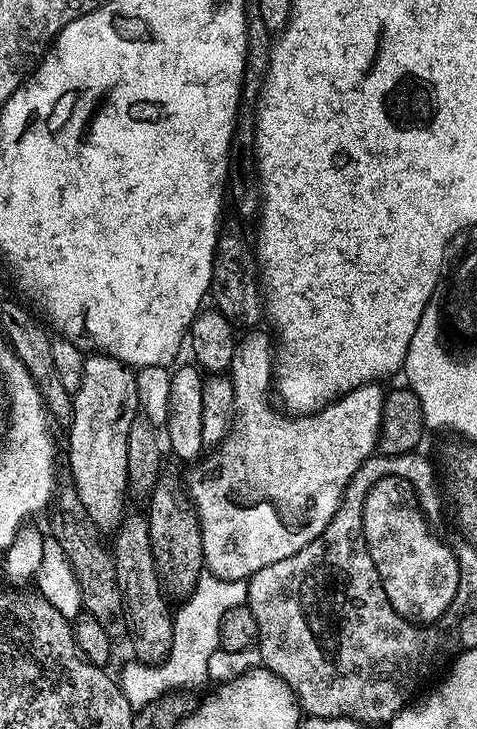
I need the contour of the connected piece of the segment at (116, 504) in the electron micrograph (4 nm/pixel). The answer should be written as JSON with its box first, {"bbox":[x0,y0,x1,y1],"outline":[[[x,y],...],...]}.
{"bbox":[67,355,139,534],"outline":[[[89,355],[84,362],[82,386],[72,398],[67,467],[75,481],[78,498],[100,534],[115,534],[126,515],[127,439],[139,411],[136,372],[112,356]]]}

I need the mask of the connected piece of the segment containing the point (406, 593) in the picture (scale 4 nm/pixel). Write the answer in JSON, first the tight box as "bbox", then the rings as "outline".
{"bbox":[363,476,460,626],"outline":[[[399,476],[379,479],[363,503],[363,532],[371,561],[395,612],[412,623],[428,626],[439,621],[450,602],[454,602],[460,581],[460,561],[455,551],[451,552],[438,537],[430,534],[417,506],[419,499],[407,486],[406,479]]]}

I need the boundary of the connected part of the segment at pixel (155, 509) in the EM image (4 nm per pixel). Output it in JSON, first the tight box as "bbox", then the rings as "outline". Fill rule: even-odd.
{"bbox":[146,478,205,601],"outline":[[[167,478],[161,479],[146,505],[148,533],[154,554],[154,566],[164,589],[165,597],[183,601],[196,588],[198,578],[205,571],[200,521],[191,507],[183,508],[176,497],[176,488]]]}

